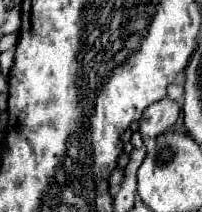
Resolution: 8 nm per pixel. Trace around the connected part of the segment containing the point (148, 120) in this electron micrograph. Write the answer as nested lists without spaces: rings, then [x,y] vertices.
[[[163,98],[161,102],[155,102],[143,112],[139,120],[139,132],[147,138],[157,138],[165,134],[165,130],[171,130],[175,126],[179,112],[181,112],[179,102],[171,98]]]

